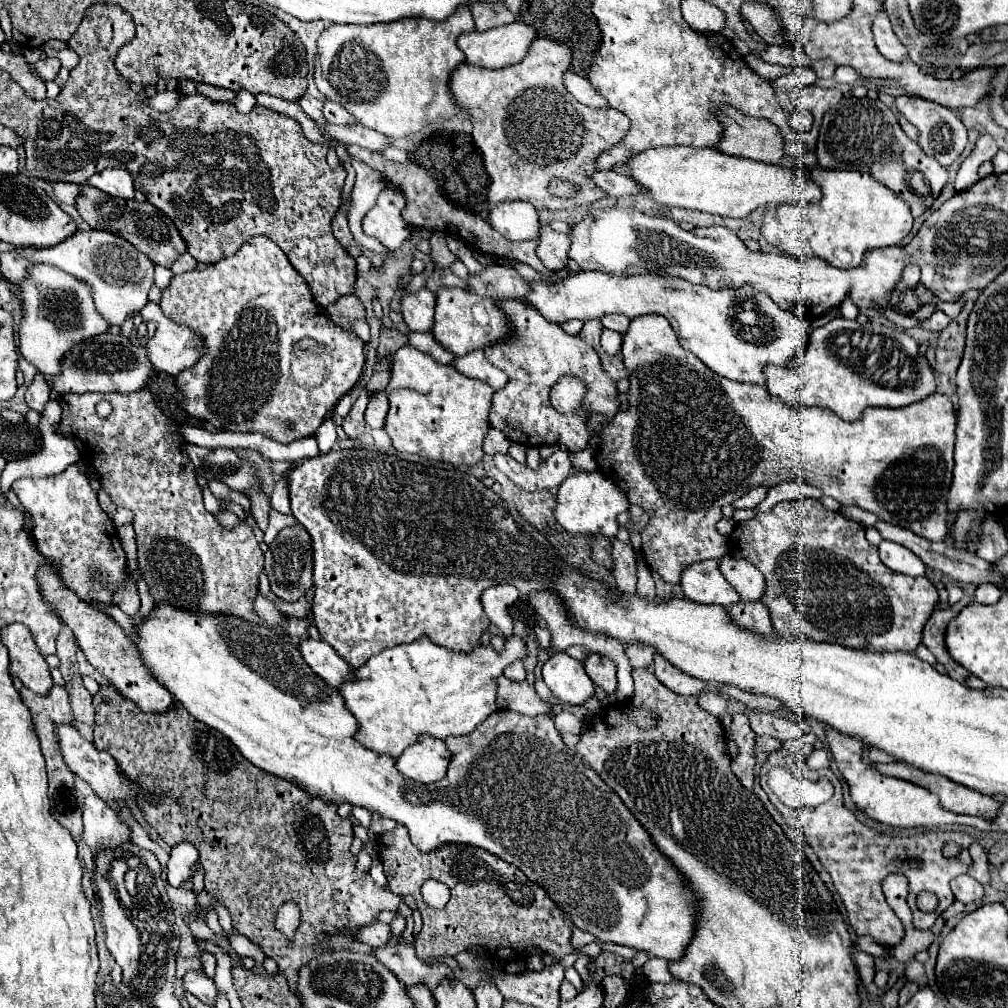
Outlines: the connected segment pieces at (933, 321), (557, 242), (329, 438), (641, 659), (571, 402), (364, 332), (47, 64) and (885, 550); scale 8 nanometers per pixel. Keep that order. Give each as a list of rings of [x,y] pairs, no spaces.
[[[937,310],[929,318],[923,320],[919,326],[933,333],[938,333],[946,328],[951,321],[952,319],[944,312]]]
[[[548,225],[540,227],[540,239],[538,239],[538,257],[542,259],[542,263],[552,269],[552,271],[560,271],[568,265],[568,249],[570,249],[570,237],[564,233],[558,233],[554,229],[550,229]]]
[[[326,419],[326,421],[316,429],[314,437],[316,437],[318,447],[320,447],[322,453],[332,451],[334,443],[336,443],[336,425],[334,425],[334,421],[332,421],[332,419]]]
[[[628,645],[626,647],[626,655],[632,663],[632,667],[646,667],[652,663],[652,655],[656,649],[648,647],[648,645]]]
[[[562,377],[552,393],[550,393],[550,399],[552,399],[552,405],[560,411],[560,413],[570,413],[570,411],[578,411],[580,405],[582,405],[582,397],[586,393],[586,385],[576,379],[576,377]]]
[[[352,321],[350,331],[356,333],[364,343],[368,343],[368,339],[370,339],[370,327],[368,327],[366,321]]]
[[[58,57],[42,59],[42,61],[36,63],[36,69],[38,69],[38,73],[42,75],[44,81],[54,81],[54,77],[56,77],[58,71],[60,71],[60,59],[58,59]]]
[[[882,541],[878,545],[880,549],[880,559],[886,567],[890,567],[896,573],[910,575],[910,577],[920,577],[926,571],[926,565],[916,557],[910,549],[904,549],[902,545],[896,545],[892,541]]]

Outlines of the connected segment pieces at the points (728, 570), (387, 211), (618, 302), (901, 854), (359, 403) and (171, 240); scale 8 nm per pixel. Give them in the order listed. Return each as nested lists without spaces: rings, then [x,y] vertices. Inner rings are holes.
[[[730,555],[720,559],[720,571],[734,585],[744,601],[760,601],[764,595],[764,575],[748,561],[738,561]]]
[[[384,189],[376,205],[362,219],[362,229],[366,235],[376,237],[390,251],[398,249],[404,239],[410,237],[410,227],[402,219],[404,195],[398,189]]]
[[[578,271],[556,283],[528,281],[528,287],[530,287],[530,293],[524,297],[524,301],[530,303],[534,309],[538,309],[552,323],[564,323],[570,319],[582,319],[582,321],[600,319],[608,313],[624,313],[630,319],[640,317],[644,313],[664,315],[670,321],[672,329],[676,331],[684,349],[692,351],[718,375],[728,377],[732,381],[764,385],[762,369],[766,365],[788,365],[788,361],[792,361],[792,357],[796,357],[798,351],[808,341],[808,325],[800,317],[780,309],[770,297],[754,291],[752,287],[708,289],[704,285],[692,285],[676,277],[656,277],[656,275],[622,277],[622,275],[610,275],[610,273],[600,273],[600,271]]]
[[[780,751],[774,753],[774,759],[772,759],[772,755],[768,757],[768,761],[762,765],[762,771],[760,771],[760,785],[768,793],[770,801],[776,805],[776,809],[784,815],[786,823],[812,845],[814,853],[820,857],[822,865],[832,875],[836,891],[840,893],[840,897],[848,909],[848,921],[850,921],[850,927],[854,929],[854,933],[870,935],[870,937],[874,937],[876,943],[888,945],[888,947],[894,947],[902,941],[904,925],[896,917],[892,907],[886,903],[884,893],[882,893],[882,879],[890,873],[906,875],[908,885],[910,885],[908,903],[912,903],[914,927],[930,929],[934,925],[934,921],[938,919],[938,915],[954,903],[954,893],[950,893],[950,879],[954,879],[962,873],[968,873],[968,869],[972,865],[972,859],[968,855],[970,835],[958,833],[958,831],[926,831],[926,833],[918,833],[918,835],[910,835],[910,837],[900,837],[900,835],[888,835],[888,833],[876,831],[876,829],[868,827],[866,823],[858,821],[854,817],[854,813],[848,807],[844,807],[842,785],[830,769],[822,769],[822,775],[826,775],[832,781],[832,785],[836,789],[834,795],[818,807],[790,809],[784,803],[780,803],[780,799],[768,789],[768,783],[766,783],[768,771],[772,767],[776,767],[778,761],[780,761]],[[950,839],[960,841],[964,845],[964,853],[960,853],[954,859],[944,859],[942,843],[950,841]],[[920,891],[932,891],[940,897],[938,911],[926,915],[916,907],[916,895]]]
[[[362,391],[360,397],[356,399],[352,411],[344,417],[342,427],[344,427],[344,431],[346,431],[346,435],[348,435],[350,439],[356,439],[356,437],[360,437],[360,435],[364,433],[364,427],[366,427],[366,423],[364,423],[364,411],[366,411],[368,399],[370,399],[368,391]]]
[[[80,183],[80,197],[76,201],[76,209],[80,217],[92,229],[110,231],[126,241],[132,241],[132,245],[138,251],[142,251],[146,257],[150,257],[150,261],[154,261],[156,265],[172,267],[172,263],[186,251],[186,243],[180,237],[174,223],[164,213],[160,213],[156,207],[152,207],[148,201],[138,203],[136,199],[108,197],[108,193],[100,193],[100,189],[92,189],[92,185]]]

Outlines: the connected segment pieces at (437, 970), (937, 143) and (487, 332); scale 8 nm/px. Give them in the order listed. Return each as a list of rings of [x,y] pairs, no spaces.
[[[402,943],[398,947],[380,947],[374,957],[378,961],[382,961],[388,969],[392,969],[392,973],[396,973],[396,977],[400,981],[404,981],[406,985],[418,985],[424,983],[428,985],[428,989],[436,989],[436,985],[440,985],[440,981],[444,979],[454,979],[454,973],[450,967],[446,965],[436,965],[436,967],[428,967],[426,963],[422,963],[416,953],[414,947],[408,943]]]
[[[908,95],[896,97],[896,107],[918,129],[918,145],[922,147],[922,151],[928,157],[934,157],[944,167],[952,165],[960,157],[960,153],[964,151],[966,141],[968,141],[966,127],[950,109],[936,105],[934,101],[924,101],[922,97],[908,97]]]
[[[442,287],[436,291],[436,321],[432,329],[436,341],[450,349],[456,357],[462,357],[470,351],[490,347],[512,337],[510,321],[494,299],[474,295],[458,287]]]

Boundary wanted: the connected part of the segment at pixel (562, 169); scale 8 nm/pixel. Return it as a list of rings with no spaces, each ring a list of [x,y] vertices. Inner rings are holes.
[[[538,37],[532,43],[530,53],[522,63],[504,67],[504,69],[480,69],[468,63],[462,63],[454,69],[450,77],[450,89],[456,101],[464,107],[464,111],[472,113],[472,125],[476,133],[476,145],[482,151],[484,167],[492,179],[488,187],[488,201],[516,201],[526,199],[536,209],[574,209],[586,203],[594,203],[598,199],[608,197],[598,185],[590,181],[590,175],[596,171],[596,157],[616,145],[630,129],[630,121],[620,111],[598,111],[588,109],[578,103],[564,87],[564,73],[572,69],[572,51],[550,37]],[[550,179],[566,179],[580,187],[580,193],[574,199],[558,199],[548,193]]]

